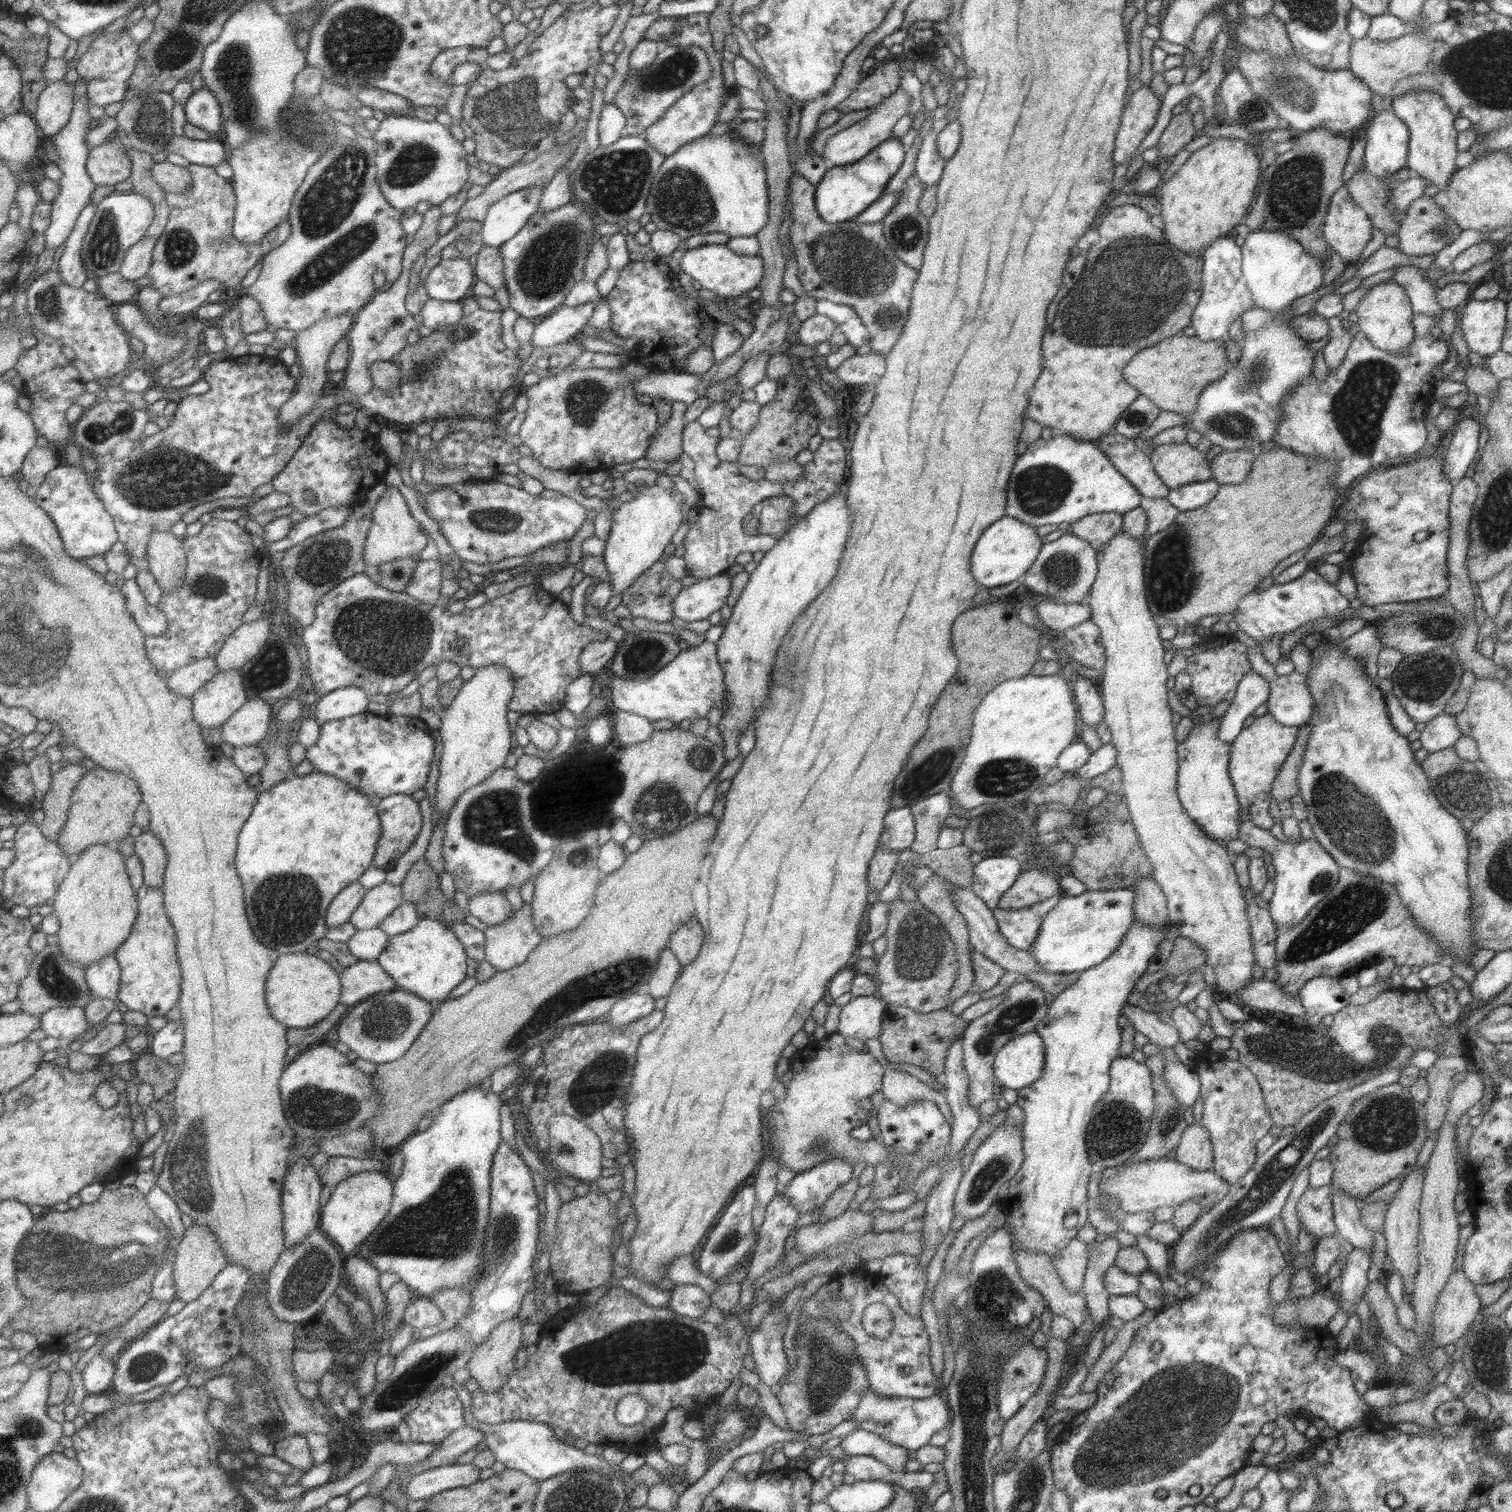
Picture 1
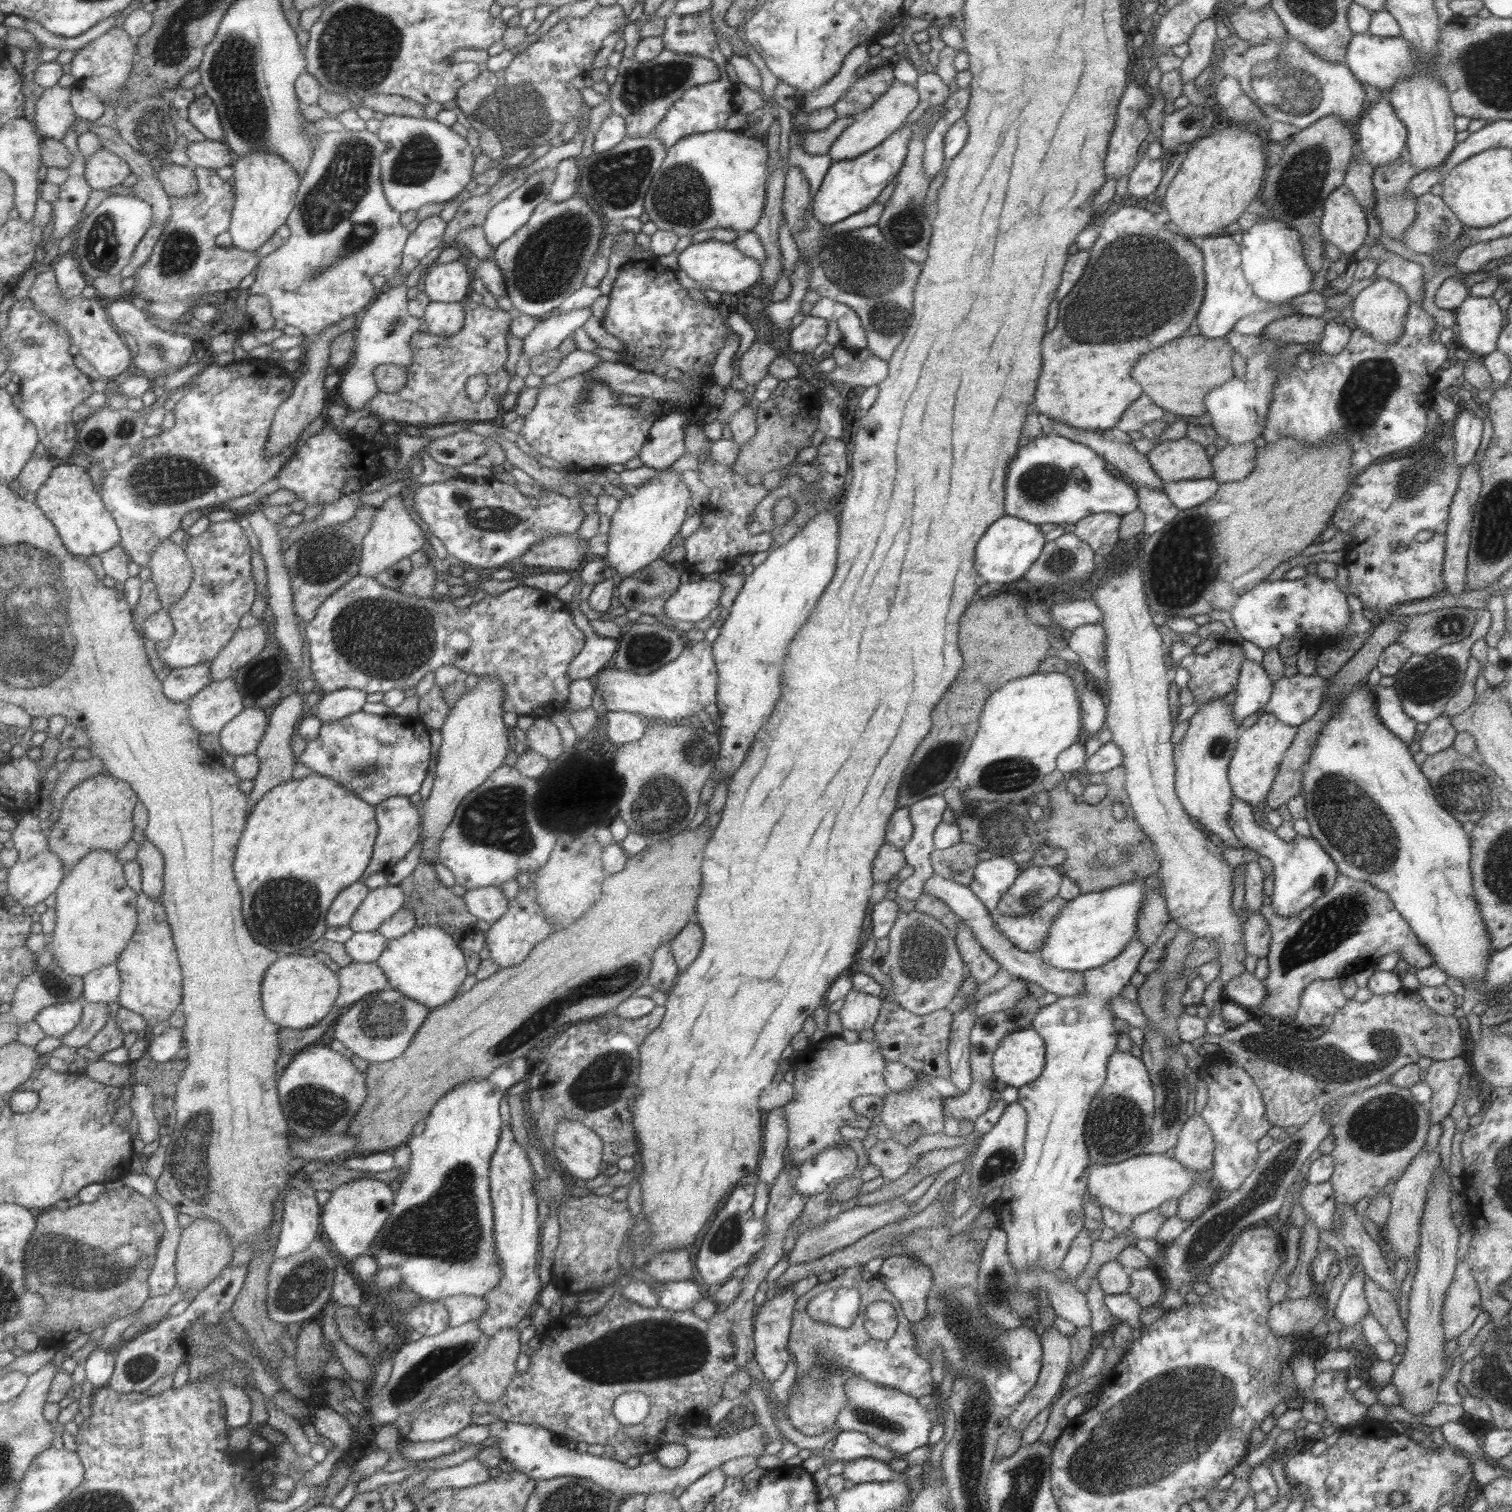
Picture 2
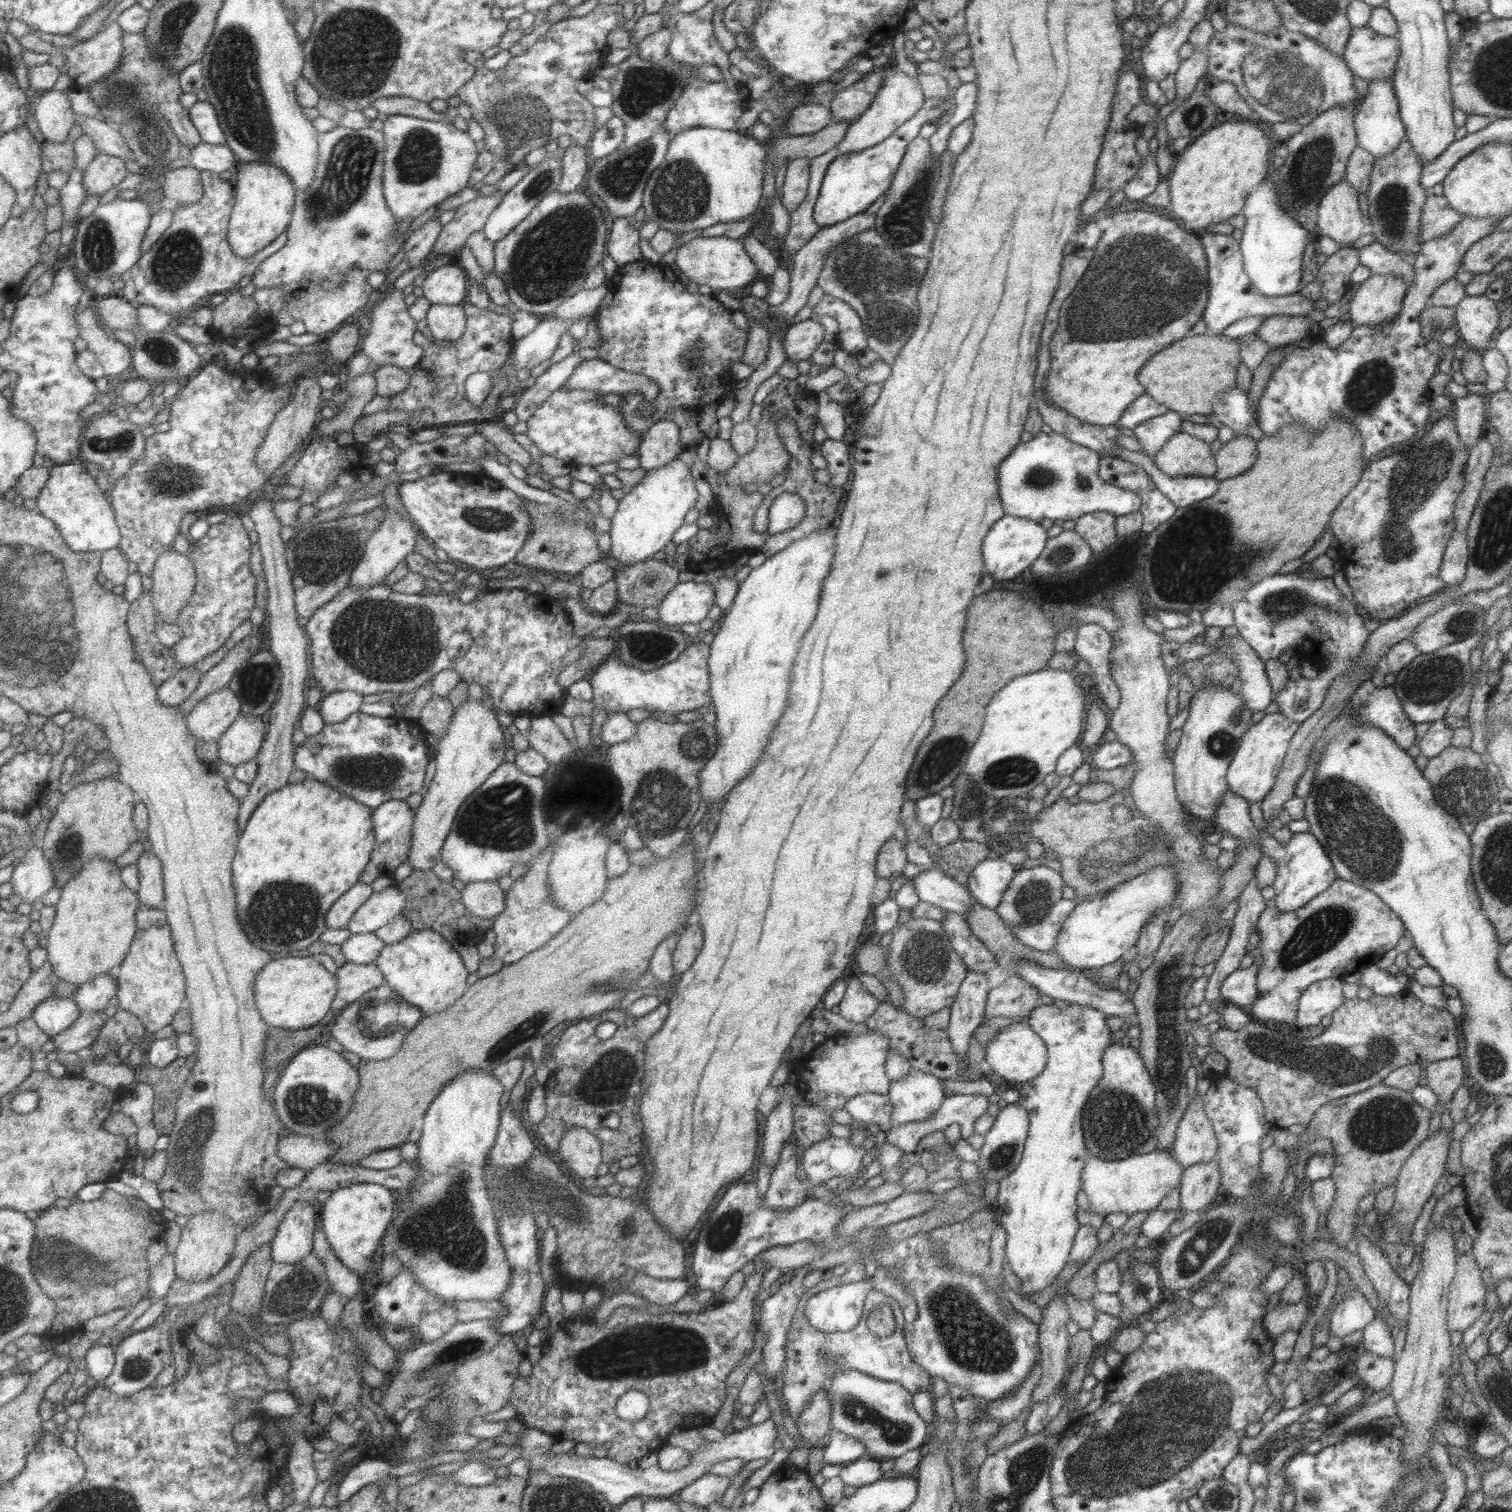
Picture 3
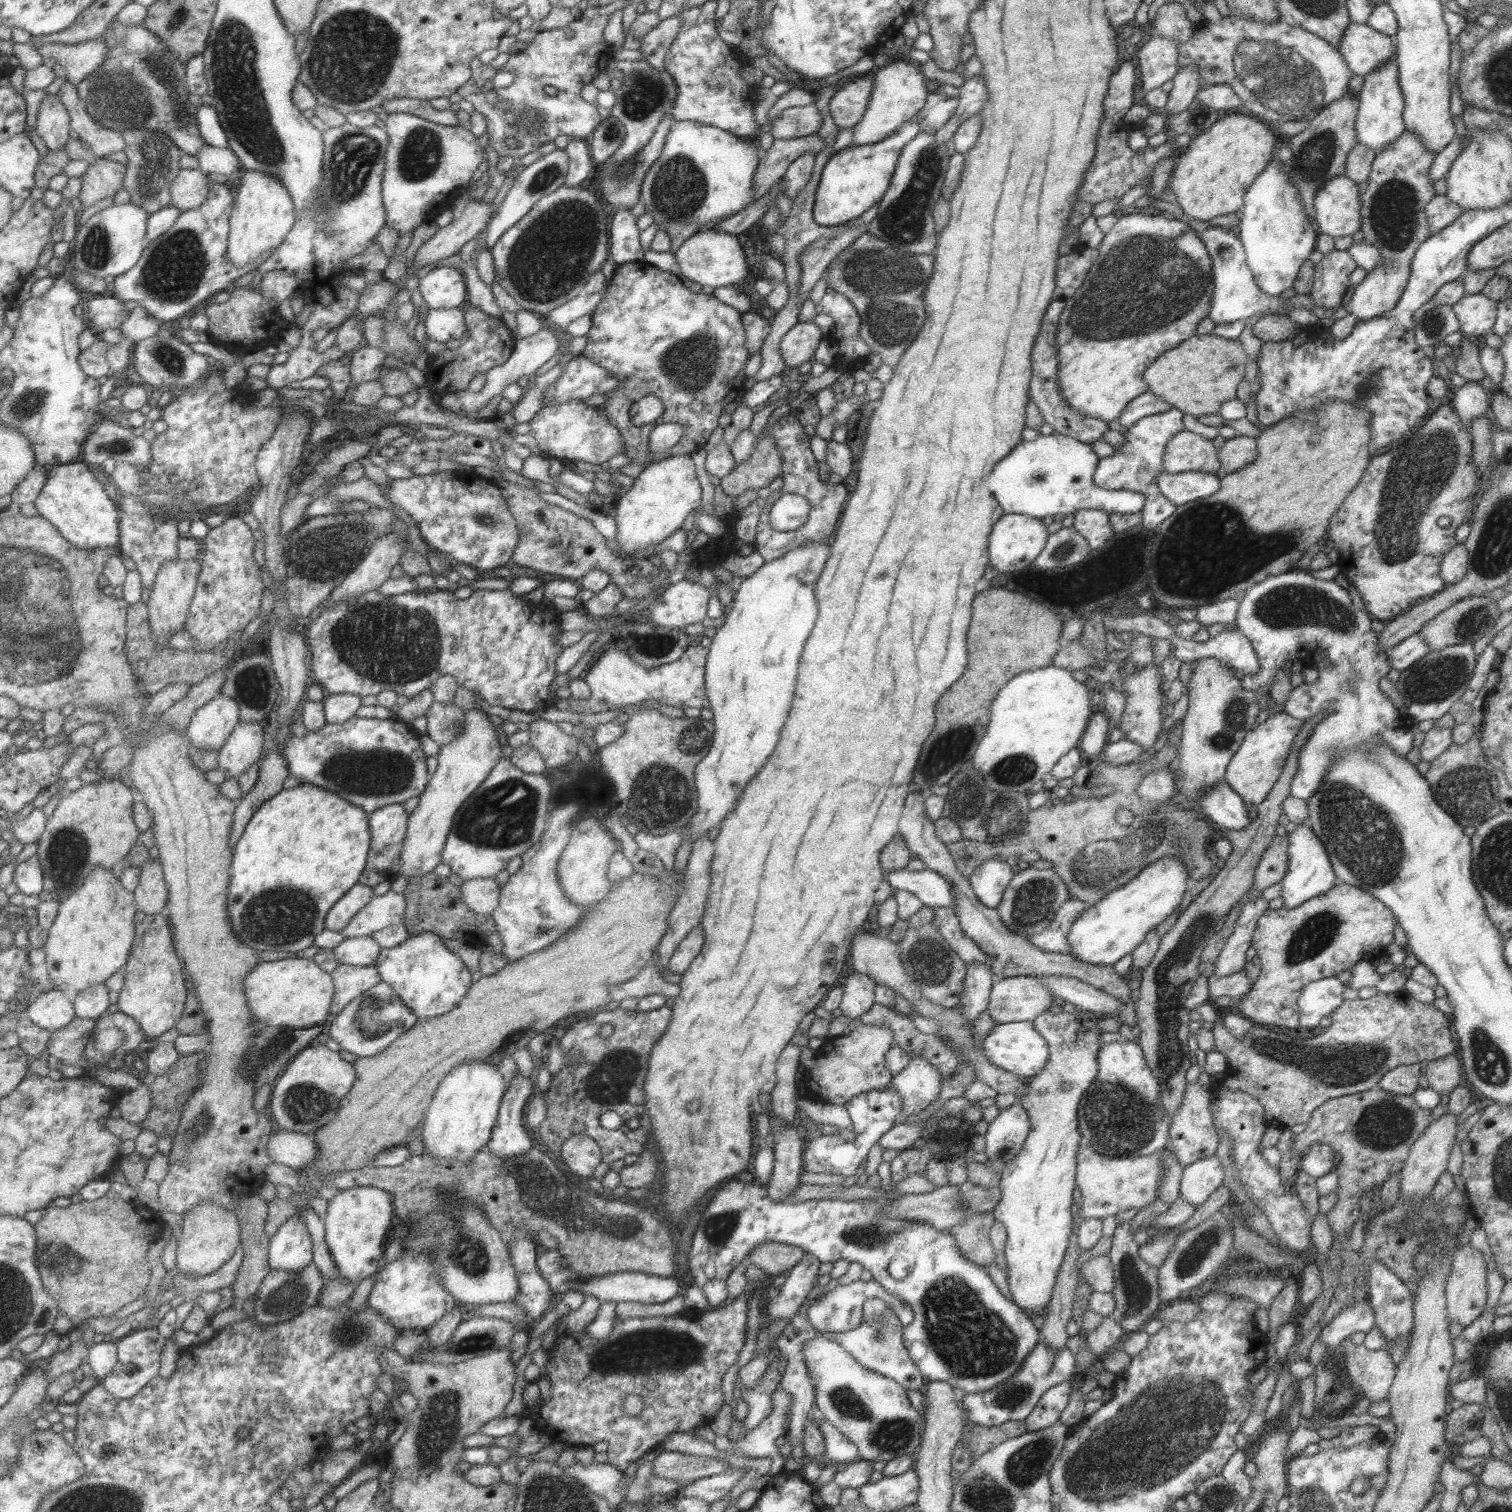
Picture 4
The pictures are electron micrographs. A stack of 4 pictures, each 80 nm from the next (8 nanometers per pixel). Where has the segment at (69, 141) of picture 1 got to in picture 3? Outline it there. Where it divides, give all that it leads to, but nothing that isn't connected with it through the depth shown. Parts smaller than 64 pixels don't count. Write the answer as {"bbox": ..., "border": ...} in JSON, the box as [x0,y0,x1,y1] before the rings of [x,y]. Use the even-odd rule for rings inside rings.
{"bbox":[61,168,87,225],"border":[[[78,168],[69,173],[69,179],[61,188],[61,206],[63,210],[63,225],[69,220],[79,221],[79,208],[87,198],[87,189],[85,189],[84,171]]]}

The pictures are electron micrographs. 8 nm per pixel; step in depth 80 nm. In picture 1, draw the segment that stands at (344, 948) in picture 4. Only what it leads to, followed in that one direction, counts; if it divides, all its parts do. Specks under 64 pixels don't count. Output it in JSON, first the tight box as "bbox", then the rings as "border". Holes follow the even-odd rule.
{"bbox":[348,928,390,962],"border":[[[381,928],[358,931],[348,943],[350,952],[357,960],[375,962],[390,944],[390,937]]]}

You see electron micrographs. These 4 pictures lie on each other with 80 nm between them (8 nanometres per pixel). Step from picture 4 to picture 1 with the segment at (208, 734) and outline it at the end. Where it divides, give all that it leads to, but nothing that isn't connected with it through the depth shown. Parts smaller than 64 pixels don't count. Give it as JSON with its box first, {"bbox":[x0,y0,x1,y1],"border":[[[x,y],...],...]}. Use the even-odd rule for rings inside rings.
{"bbox":[192,668,248,731],"border":[[[234,668],[225,673],[219,672],[192,699],[194,719],[205,731],[222,727],[248,701],[243,670]]]}

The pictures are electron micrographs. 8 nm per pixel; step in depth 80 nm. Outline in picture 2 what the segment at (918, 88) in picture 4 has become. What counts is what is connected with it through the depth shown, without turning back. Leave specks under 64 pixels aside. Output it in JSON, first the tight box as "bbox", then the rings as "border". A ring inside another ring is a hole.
{"bbox":[827,79,919,161],"border":[[[895,79],[889,88],[875,100],[869,108],[855,117],[854,121],[838,135],[830,144],[827,154],[832,161],[847,160],[855,158],[874,146],[881,144],[894,130],[897,130],[905,118],[907,118],[915,107],[918,107],[919,97],[917,89],[910,84]]]}

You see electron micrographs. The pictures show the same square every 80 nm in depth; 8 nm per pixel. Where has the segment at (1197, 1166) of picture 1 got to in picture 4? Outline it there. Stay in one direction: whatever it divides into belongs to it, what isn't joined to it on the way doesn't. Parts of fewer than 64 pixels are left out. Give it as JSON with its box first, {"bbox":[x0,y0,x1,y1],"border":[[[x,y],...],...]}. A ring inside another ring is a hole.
{"bbox":[1168,1082,1219,1167],"border":[[[1197,1082],[1187,1084],[1180,1105],[1170,1118],[1168,1148],[1183,1167],[1198,1158],[1216,1154],[1219,1137],[1209,1108],[1210,1094],[1210,1085],[1201,1085]]]}

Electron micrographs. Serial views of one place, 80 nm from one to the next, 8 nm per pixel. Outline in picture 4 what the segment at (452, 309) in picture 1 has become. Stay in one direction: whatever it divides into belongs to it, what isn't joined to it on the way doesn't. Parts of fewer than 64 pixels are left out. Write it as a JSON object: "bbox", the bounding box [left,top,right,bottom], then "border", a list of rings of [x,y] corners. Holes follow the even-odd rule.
{"bbox":[424,307,468,342],"border":[[[465,307],[431,308],[424,323],[426,336],[432,342],[459,340],[468,332]]]}

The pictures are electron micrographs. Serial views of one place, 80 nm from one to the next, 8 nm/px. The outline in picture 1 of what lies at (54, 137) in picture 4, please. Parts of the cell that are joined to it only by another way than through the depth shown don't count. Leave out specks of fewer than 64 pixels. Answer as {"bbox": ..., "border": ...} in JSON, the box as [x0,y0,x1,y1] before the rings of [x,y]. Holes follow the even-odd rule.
{"bbox":[33,80,76,137],"border":[[[60,80],[41,93],[33,117],[48,137],[59,134],[71,120],[76,103],[76,85]]]}

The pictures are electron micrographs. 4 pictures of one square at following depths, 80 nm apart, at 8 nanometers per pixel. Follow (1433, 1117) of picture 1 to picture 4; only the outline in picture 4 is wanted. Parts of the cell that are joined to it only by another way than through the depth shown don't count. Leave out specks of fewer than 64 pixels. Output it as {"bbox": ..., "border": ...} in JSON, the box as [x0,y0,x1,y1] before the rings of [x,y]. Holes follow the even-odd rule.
{"bbox":[1423,1053,1461,1096],"border":[[[1452,1053],[1429,1061],[1424,1071],[1423,1078],[1427,1079],[1428,1087],[1440,1096],[1447,1096],[1461,1078],[1461,1065]]]}

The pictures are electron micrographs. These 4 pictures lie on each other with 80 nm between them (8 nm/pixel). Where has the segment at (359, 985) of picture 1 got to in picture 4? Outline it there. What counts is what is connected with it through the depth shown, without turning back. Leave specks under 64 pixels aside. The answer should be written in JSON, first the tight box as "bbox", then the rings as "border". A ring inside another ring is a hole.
{"bbox":[331,964,383,1017],"border":[[[340,964],[339,968],[332,972],[332,975],[336,984],[331,1013],[333,1017],[339,1015],[354,999],[383,982],[376,965],[363,967]]]}

